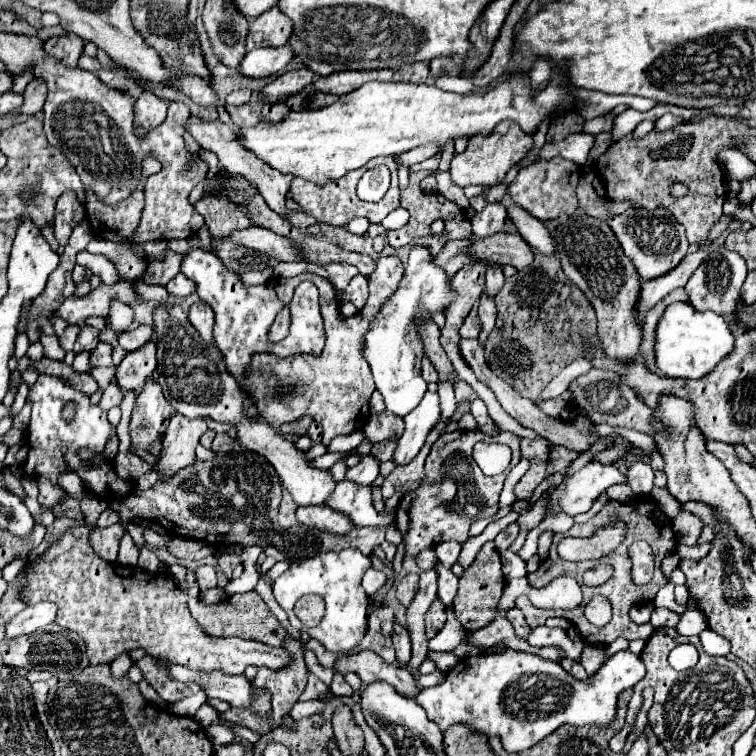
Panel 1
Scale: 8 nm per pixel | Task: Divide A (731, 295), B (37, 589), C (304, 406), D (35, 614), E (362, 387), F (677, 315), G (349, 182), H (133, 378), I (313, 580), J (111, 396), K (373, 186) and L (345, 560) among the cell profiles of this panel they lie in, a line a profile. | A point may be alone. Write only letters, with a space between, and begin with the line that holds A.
A
B
C E
D
F
G
H
I L
J
K

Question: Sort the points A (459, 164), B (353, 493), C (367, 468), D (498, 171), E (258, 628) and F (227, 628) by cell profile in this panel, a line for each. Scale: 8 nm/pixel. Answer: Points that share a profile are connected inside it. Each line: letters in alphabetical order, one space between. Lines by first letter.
A D
B
C
E F

